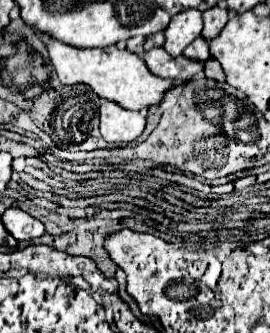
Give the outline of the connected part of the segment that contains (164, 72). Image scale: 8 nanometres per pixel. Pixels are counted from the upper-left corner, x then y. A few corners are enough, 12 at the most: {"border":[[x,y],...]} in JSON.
{"border":[[163,48],[145,52],[145,64],[159,78],[183,82],[203,62],[173,58]]}

